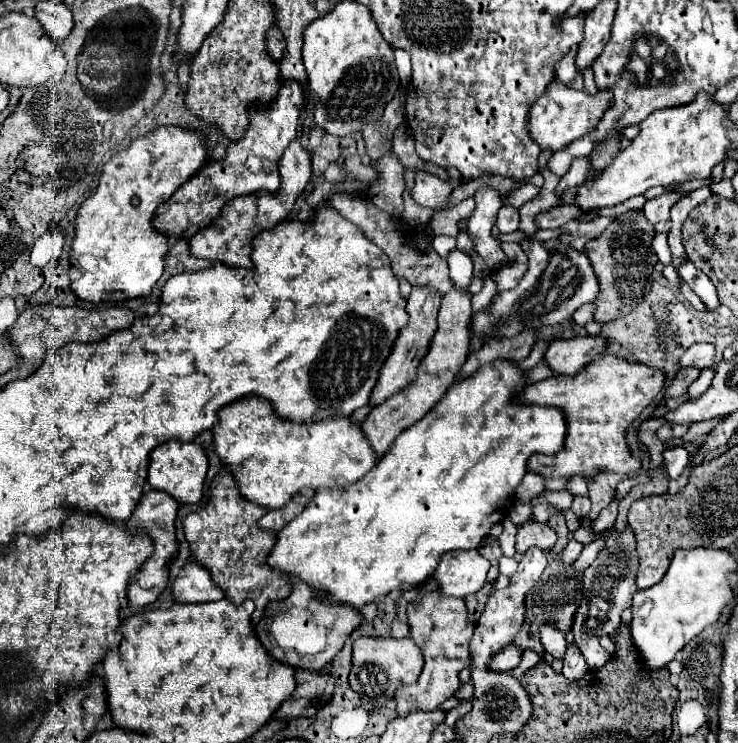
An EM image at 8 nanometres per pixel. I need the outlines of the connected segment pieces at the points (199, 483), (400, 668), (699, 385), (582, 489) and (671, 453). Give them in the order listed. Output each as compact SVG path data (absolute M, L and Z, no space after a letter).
M173 439L151 451L147 481L153 489L169 493L179 503L199 503L203 497L203 481L207 475L207 467L209 467L209 461L207 461L207 455L201 445L181 443L181 441Z
M359 637L353 643L353 669L349 675L351 689L361 693L363 709L373 709L373 705L381 705L383 699L391 699L395 689L401 685L413 685L419 679L423 669L421 649L411 639L375 639L375 637Z
M703 369L701 377L687 389L689 399L697 399L697 397L701 397L701 395L711 387L711 379L713 379L713 369Z
M579 476L572 477L569 480L566 490L574 496L588 496L587 482L584 478Z
M675 447L675 449L665 449L663 453L663 463L667 465L667 475L671 479L677 479L685 467L689 465L689 451L685 447Z

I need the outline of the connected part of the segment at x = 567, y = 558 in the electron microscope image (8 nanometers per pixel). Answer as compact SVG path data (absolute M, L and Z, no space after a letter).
M572 538L563 550L561 559L564 563L572 563L580 556L584 545Z

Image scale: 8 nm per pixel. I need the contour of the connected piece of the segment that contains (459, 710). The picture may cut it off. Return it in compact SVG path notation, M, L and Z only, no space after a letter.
M472 699L469 701L465 702L465 704L459 705L458 707L450 710L445 719L445 724L448 725L449 727L453 727L456 723L456 721L471 711L472 709Z

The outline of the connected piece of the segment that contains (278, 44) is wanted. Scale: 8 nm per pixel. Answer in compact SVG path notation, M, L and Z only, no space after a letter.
M273 25L271 31L267 31L267 43L269 43L269 53L275 61L285 55L283 53L285 51L285 39L283 39L283 33L279 33L277 25Z

